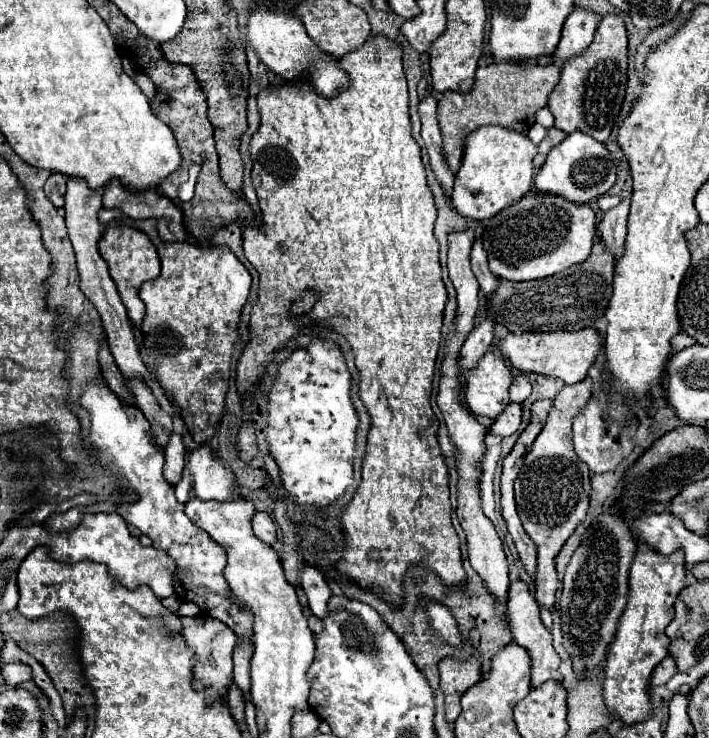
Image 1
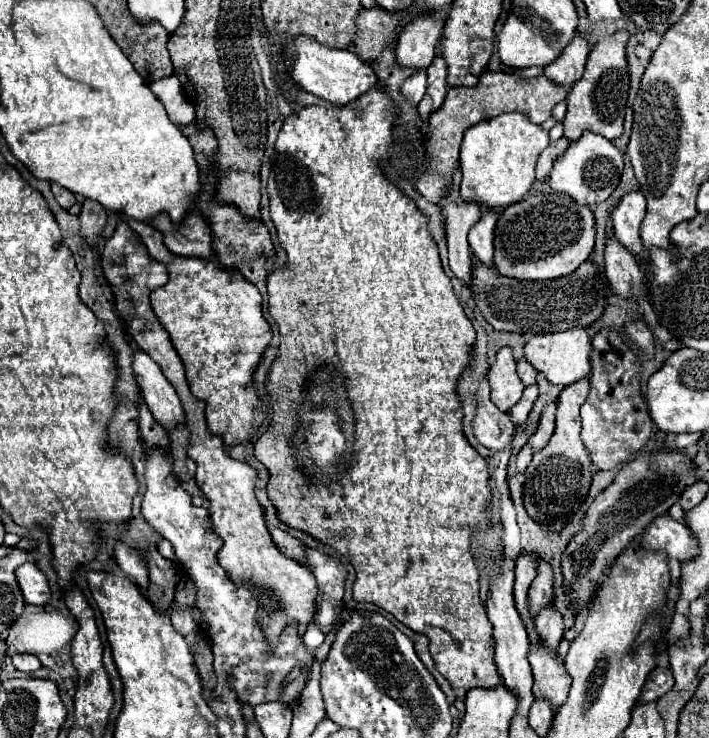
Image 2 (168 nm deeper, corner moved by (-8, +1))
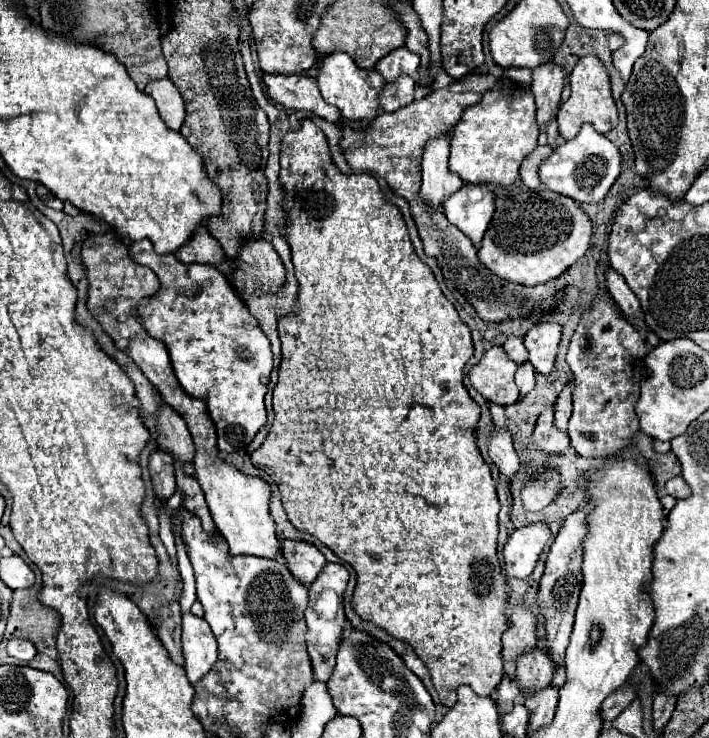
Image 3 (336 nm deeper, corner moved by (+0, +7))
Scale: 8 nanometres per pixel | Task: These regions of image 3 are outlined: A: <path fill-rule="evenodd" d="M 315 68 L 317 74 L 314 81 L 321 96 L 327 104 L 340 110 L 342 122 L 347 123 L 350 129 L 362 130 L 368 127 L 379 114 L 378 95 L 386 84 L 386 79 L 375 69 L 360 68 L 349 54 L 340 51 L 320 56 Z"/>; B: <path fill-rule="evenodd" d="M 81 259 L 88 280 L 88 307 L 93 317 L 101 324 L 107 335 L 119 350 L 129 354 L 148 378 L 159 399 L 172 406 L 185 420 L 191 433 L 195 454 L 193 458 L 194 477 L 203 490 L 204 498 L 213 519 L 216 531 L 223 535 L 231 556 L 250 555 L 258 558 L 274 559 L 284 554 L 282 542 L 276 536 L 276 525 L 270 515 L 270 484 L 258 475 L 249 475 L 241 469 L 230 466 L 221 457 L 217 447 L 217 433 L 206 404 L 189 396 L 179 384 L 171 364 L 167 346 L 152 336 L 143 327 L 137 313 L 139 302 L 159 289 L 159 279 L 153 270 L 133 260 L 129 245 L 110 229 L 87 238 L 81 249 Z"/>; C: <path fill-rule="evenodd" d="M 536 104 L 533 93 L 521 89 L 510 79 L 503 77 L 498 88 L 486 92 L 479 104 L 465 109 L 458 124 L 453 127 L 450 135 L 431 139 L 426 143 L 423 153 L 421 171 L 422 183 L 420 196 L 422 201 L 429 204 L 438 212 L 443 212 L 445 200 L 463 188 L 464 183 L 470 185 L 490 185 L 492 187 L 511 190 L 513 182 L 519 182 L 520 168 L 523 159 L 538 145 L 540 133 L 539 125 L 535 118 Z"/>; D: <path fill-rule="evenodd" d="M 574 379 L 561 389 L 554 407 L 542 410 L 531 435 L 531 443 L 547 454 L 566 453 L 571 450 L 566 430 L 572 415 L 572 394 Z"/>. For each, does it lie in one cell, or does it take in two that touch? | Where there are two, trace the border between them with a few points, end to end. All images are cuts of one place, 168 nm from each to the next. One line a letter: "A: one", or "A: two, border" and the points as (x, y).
A: one
B: one
C: two, border (449, 136), (447, 167), (464, 182)
D: two, border (554, 407), (552, 424), (558, 430), (565, 432)

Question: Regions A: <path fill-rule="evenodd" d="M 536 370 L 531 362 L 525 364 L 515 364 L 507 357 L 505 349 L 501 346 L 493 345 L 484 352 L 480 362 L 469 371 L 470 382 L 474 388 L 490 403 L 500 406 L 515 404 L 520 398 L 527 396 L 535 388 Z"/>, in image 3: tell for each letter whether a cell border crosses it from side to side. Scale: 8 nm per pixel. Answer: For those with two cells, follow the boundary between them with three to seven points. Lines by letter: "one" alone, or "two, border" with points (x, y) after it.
A: two, border (518, 365), (514, 371), (513, 379), (520, 397)

